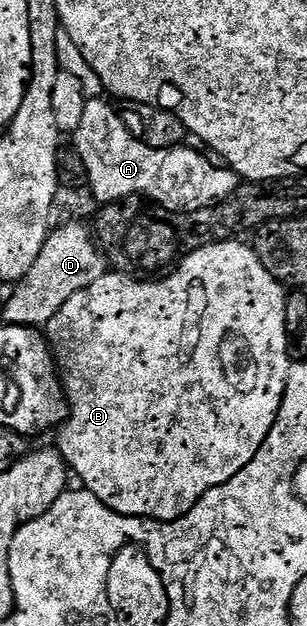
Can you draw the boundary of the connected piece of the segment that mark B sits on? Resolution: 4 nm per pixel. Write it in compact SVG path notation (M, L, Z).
M244 241L215 243L189 250L179 260L175 270L151 281L123 273L105 273L101 279L94 281L94 285L86 285L86 289L74 293L74 297L70 297L70 301L66 301L66 305L62 305L62 309L58 309L58 313L54 313L54 317L46 325L46 338L69 405L68 419L58 431L58 450L71 474L75 478L77 475L84 482L81 483L83 490L94 493L98 501L120 515L172 523L190 513L190 509L194 509L196 502L210 489L242 473L242 469L246 469L246 465L254 461L258 449L262 449L284 400L290 366L286 341L287 300L284 284L279 283L268 272L266 265L258 261L255 251Z

